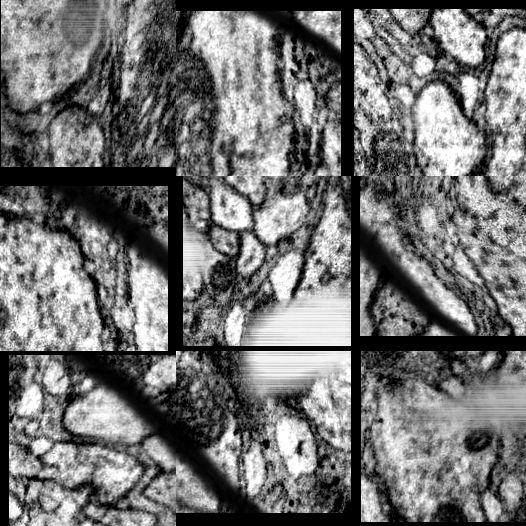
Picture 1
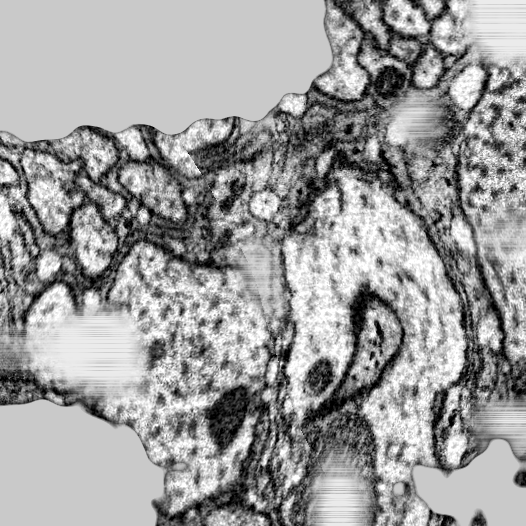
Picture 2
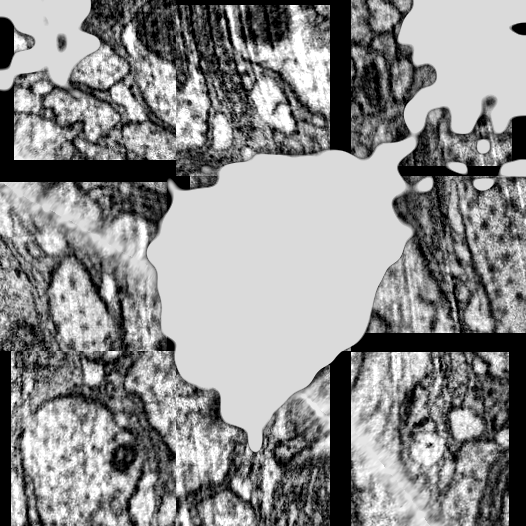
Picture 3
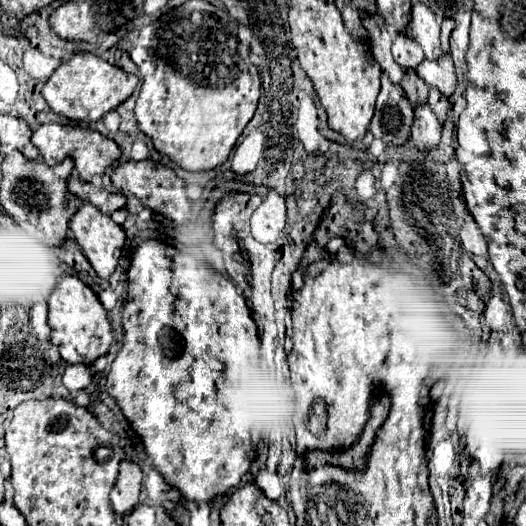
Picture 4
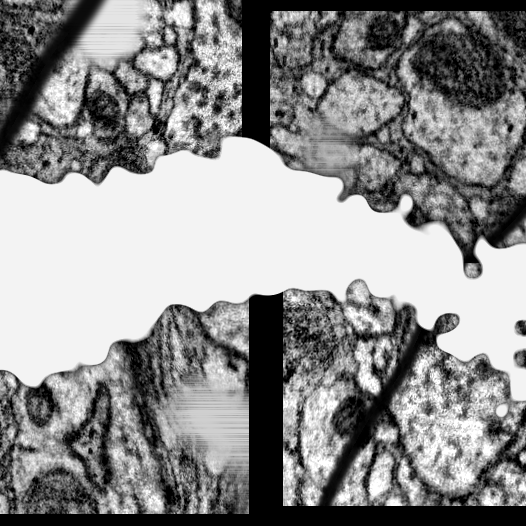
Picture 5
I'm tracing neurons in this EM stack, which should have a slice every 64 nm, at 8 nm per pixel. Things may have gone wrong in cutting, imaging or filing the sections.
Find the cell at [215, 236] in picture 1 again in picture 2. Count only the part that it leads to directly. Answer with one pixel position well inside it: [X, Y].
[406, 50]

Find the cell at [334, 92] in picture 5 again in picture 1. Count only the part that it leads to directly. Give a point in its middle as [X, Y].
[107, 412]

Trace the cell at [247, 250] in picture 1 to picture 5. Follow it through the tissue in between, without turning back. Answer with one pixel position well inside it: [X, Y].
[140, 123]

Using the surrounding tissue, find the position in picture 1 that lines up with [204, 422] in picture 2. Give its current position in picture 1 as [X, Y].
[59, 29]

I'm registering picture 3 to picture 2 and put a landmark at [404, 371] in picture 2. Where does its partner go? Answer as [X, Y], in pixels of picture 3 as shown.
[368, 377]

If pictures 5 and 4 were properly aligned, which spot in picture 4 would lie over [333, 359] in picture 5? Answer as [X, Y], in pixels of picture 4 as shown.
[41, 385]

